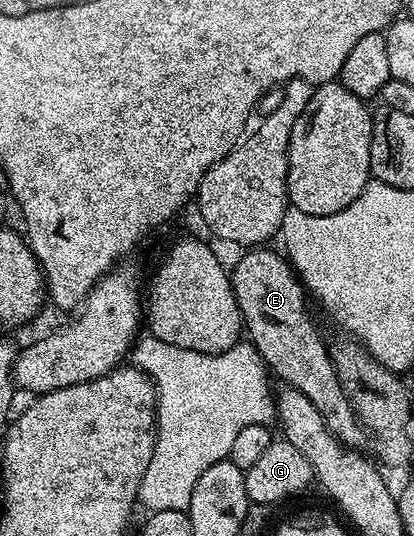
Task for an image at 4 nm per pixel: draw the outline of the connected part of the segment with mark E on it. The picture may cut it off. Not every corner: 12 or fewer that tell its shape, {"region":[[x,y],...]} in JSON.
{"region":[[253,247],[230,268],[247,339],[349,446],[365,429],[291,263]]}

